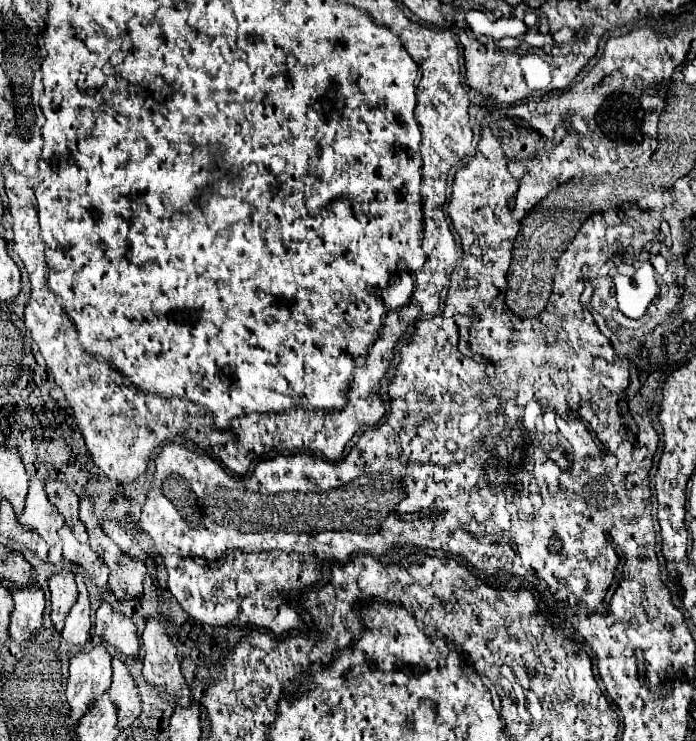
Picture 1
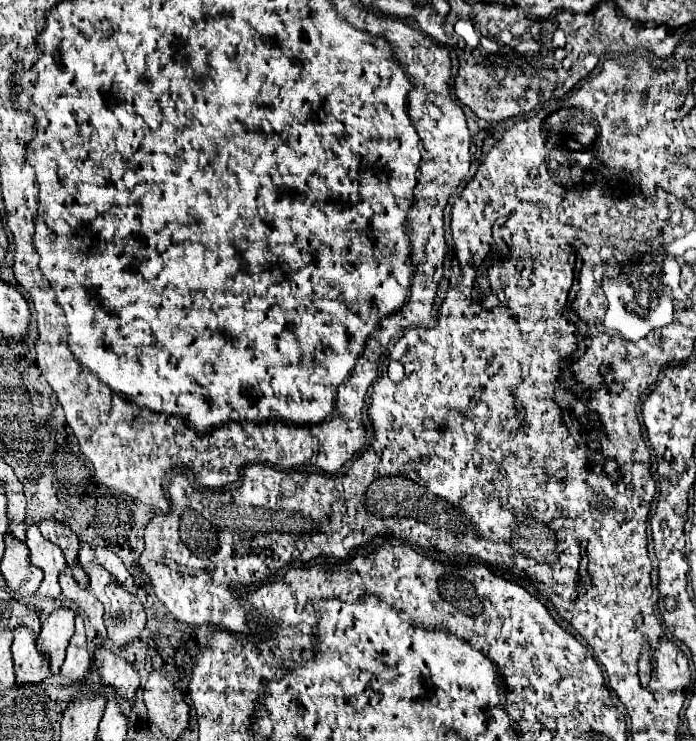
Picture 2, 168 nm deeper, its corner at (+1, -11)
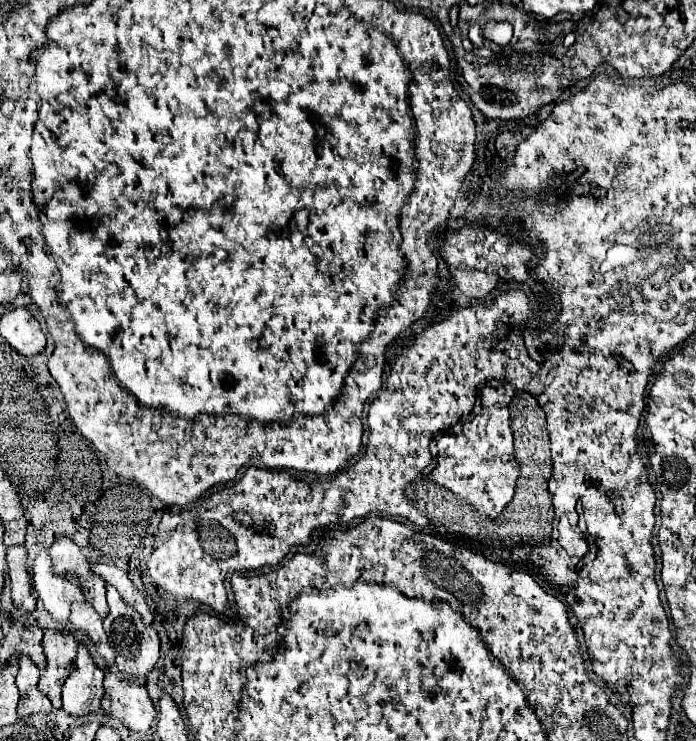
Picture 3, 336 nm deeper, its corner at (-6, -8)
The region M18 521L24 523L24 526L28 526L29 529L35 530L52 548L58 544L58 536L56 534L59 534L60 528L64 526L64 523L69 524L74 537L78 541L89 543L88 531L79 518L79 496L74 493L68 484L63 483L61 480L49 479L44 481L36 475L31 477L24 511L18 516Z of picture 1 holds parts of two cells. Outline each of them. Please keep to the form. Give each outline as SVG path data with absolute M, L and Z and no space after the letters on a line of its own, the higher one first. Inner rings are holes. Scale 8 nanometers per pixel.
M36 475L29 479L26 504L24 511L18 516L18 521L35 530L52 548L58 544L56 534L59 534L60 528L64 526L65 519L48 500L45 481Z
M57 479L45 481L45 490L48 500L50 500L52 506L57 508L58 513L61 513L65 523L69 524L74 537L78 541L88 544L88 531L79 518L79 496L74 493L68 484Z

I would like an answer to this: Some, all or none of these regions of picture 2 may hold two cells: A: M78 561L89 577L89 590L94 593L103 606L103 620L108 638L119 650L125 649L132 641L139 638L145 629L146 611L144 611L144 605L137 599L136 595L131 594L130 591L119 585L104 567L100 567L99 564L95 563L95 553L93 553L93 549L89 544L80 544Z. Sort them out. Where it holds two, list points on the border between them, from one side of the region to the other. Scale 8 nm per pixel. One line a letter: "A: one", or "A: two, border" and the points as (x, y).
A: one

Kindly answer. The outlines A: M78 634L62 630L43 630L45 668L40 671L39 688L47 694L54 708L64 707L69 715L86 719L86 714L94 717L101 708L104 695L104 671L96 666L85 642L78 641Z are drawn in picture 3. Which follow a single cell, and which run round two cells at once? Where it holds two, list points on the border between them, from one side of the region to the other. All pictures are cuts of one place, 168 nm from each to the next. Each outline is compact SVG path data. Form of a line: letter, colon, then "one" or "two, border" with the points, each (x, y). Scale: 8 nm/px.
A: two, border (79, 642), (75, 658), (72, 661), (72, 667), (61, 688), (60, 694), (63, 706)

